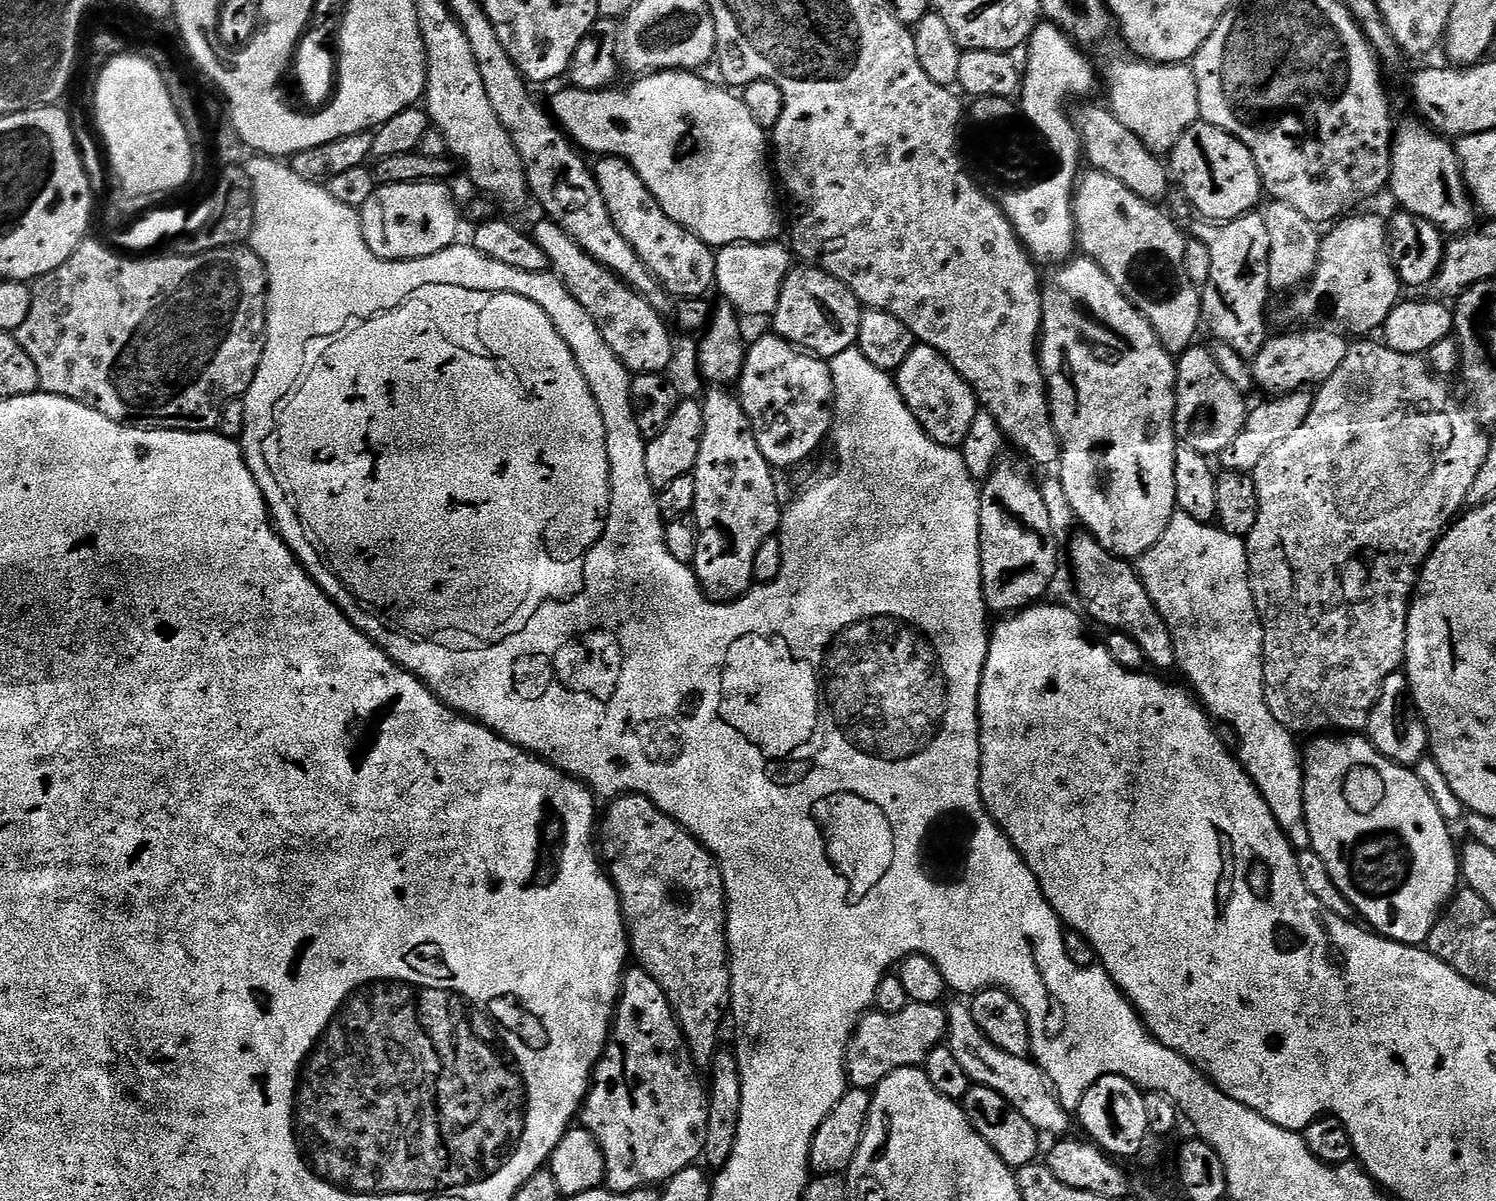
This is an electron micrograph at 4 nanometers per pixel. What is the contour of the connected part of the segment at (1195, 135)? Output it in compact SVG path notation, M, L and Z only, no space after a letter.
M1191 124L1186 134L1178 138L1170 153L1170 172L1175 183L1177 180L1184 187L1189 202L1208 222L1223 222L1247 216L1262 197L1260 171L1250 149L1237 136L1231 136L1213 124Z

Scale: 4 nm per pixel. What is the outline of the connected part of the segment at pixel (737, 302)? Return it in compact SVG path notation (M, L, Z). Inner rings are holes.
M744 240L740 244L727 244L716 252L715 287L721 288L728 295L727 301L745 317L771 317L778 306L784 280L794 267L794 256L787 243L776 243L755 244Z

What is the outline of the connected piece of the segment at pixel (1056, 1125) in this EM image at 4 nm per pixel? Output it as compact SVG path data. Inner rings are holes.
M967 1003L947 1005L946 1011L948 1014L946 1044L954 1050L954 1054L958 1054L958 1062L962 1062L962 1070L966 1070L968 1077L975 1083L986 1085L990 1090L998 1090L998 1094L1002 1094L1002 1098L1006 1098L1006 1102L1010 1102L1014 1110L1018 1110L1018 1114L1022 1114L1022 1118L1026 1118L1026 1122L1030 1122L1030 1126L1034 1126L1037 1132L1041 1134L1049 1132L1052 1138L1067 1137L1071 1133L1068 1131L1071 1130L1072 1124L1074 1128L1073 1113L1064 1108L1060 1099L1056 1097L1056 1088L1052 1085L1051 1078L1041 1070L1039 1064L1028 1056L1006 1054L1006 1050L994 1046L994 1042L990 1042L990 1038L986 1038L986 1034L982 1034L982 1030L974 1022L971 1007Z

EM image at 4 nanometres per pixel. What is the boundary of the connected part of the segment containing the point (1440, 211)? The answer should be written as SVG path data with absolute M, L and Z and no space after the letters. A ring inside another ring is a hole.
M1415 119L1404 120L1401 124L1399 121L1395 125L1390 193L1403 211L1428 220L1445 234L1463 234L1477 223L1478 208L1464 182L1457 149L1453 145L1451 148L1448 145L1451 143L1423 119Z

